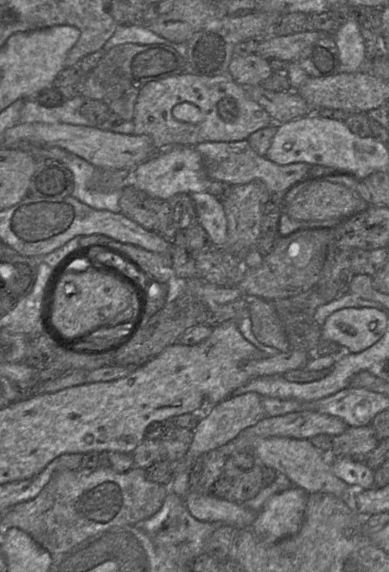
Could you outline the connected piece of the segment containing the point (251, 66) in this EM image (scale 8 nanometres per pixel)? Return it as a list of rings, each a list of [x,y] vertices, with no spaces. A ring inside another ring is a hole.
[[[257,53],[234,54],[229,65],[228,76],[245,87],[260,85],[272,76],[270,60]]]

